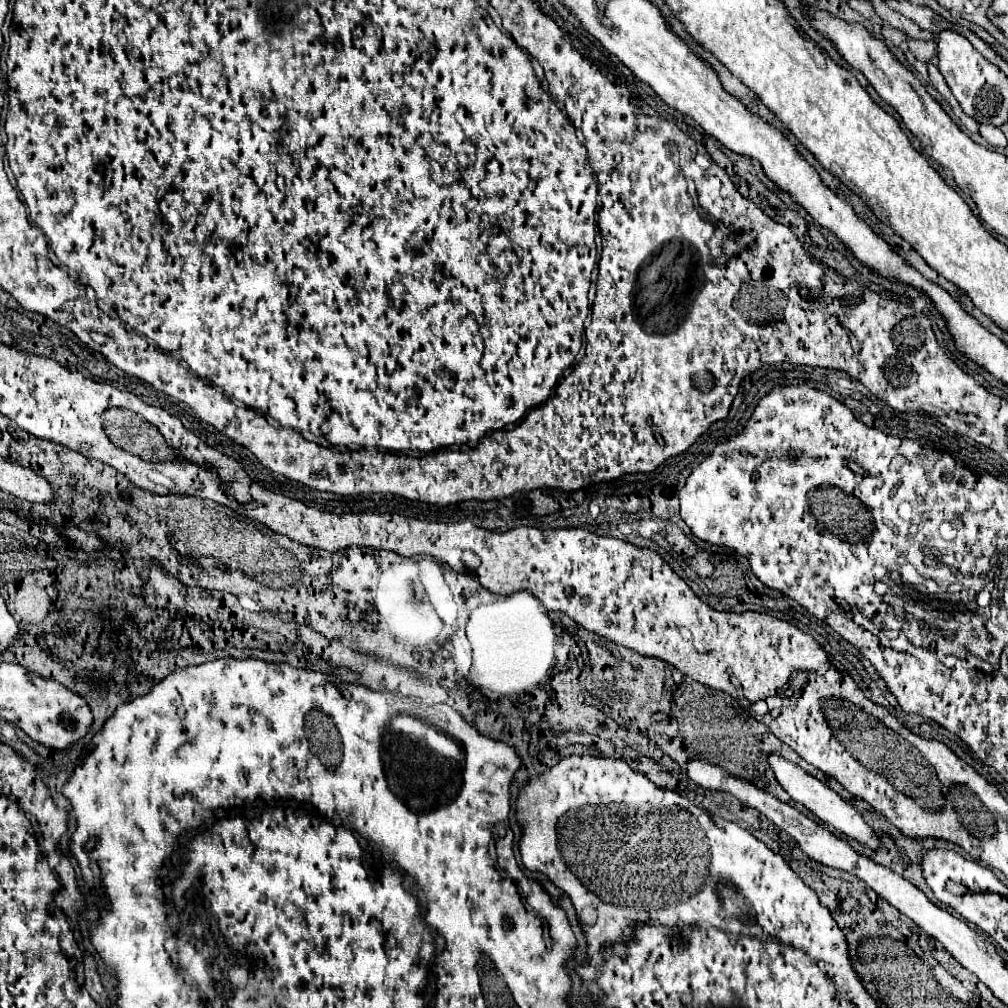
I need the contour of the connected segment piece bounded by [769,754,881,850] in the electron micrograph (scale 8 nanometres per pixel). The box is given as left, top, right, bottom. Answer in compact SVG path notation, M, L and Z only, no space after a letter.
M771 754L771 756L769 756L769 764L771 764L773 772L775 772L777 782L783 786L785 792L789 792L789 796L791 796L795 802L803 804L803 806L805 806L809 812L813 812L819 820L823 820L825 824L833 826L837 832L845 834L847 838L857 840L859 844L863 844L863 846L867 846L867 848L871 848L871 850L879 850L879 848L881 848L881 836L879 836L879 834L863 820L863 816L861 816L851 804L847 804L837 792L833 792L831 788L827 788L827 786L825 786L823 782L819 782L815 776L807 774L805 770L801 770L797 764L781 758L779 754Z

